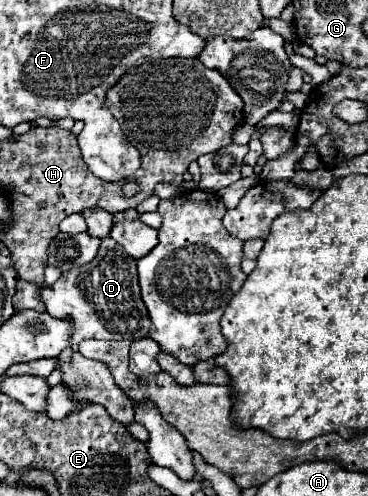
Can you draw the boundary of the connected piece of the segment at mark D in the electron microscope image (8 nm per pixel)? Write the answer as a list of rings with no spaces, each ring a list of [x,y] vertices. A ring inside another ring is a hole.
[[[113,238],[101,240],[99,254],[93,262],[85,264],[77,276],[75,272],[65,272],[53,286],[43,286],[41,300],[51,316],[67,316],[75,322],[71,344],[79,344],[87,338],[133,342],[149,336],[151,322],[137,282],[137,264]],[[115,248],[117,254],[113,254]]]

